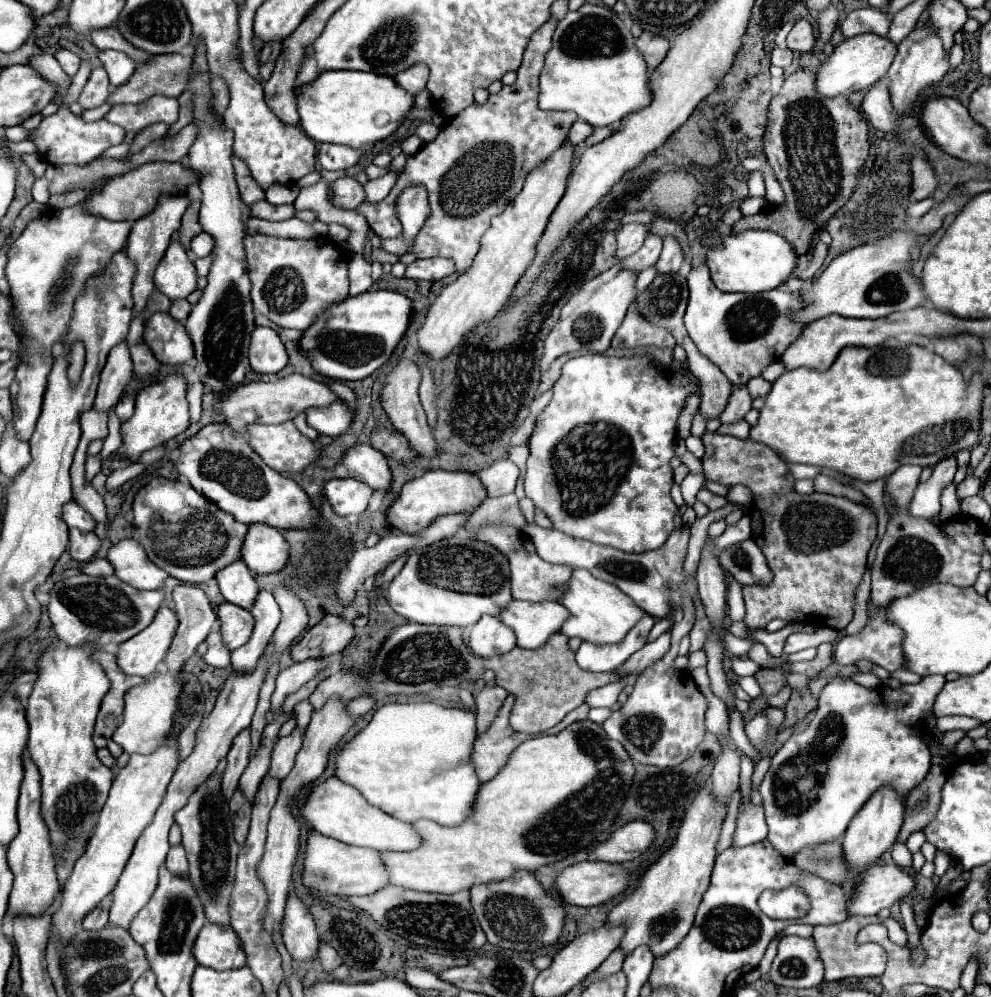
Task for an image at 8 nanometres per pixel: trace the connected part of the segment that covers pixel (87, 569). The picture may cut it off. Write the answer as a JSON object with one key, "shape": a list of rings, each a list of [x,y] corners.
{"shape":[[[93,558],[85,564],[81,564],[79,570],[83,574],[91,574],[91,576],[109,576],[109,574],[113,574],[113,568],[105,558]]]}

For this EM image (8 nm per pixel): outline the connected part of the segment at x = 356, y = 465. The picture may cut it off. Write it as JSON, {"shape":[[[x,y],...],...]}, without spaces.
{"shape":[[[355,444],[345,452],[343,464],[351,478],[365,482],[373,490],[387,492],[391,488],[391,470],[387,458],[369,444]]]}

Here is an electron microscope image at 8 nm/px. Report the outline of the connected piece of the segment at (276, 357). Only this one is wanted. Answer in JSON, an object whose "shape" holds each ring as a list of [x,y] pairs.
{"shape":[[[255,328],[249,346],[249,364],[259,374],[275,374],[287,364],[287,350],[271,328]]]}

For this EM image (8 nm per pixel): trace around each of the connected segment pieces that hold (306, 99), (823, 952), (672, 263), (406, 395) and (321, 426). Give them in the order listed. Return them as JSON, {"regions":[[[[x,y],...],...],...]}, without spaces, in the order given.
{"regions":[[[[355,70],[325,72],[315,84],[303,88],[297,100],[301,126],[307,136],[317,142],[345,144],[351,148],[361,148],[393,134],[415,104],[415,96],[403,90],[391,76]]],[[[851,916],[847,918],[845,922],[841,924],[831,924],[831,926],[815,926],[815,932],[813,932],[813,940],[815,940],[815,948],[819,952],[819,958],[825,966],[825,980],[843,980],[843,978],[851,978],[851,976],[857,976],[857,978],[863,978],[863,976],[881,976],[883,970],[885,970],[885,964],[887,964],[887,954],[885,950],[879,946],[879,944],[857,944],[855,942],[855,936],[857,932],[871,924],[871,922],[885,922],[887,930],[889,930],[889,938],[893,938],[895,944],[899,946],[905,946],[907,944],[907,934],[905,930],[901,928],[901,924],[893,918],[887,918],[887,920],[881,920],[879,916]]],[[[667,236],[663,240],[663,252],[659,256],[659,262],[657,262],[657,272],[663,274],[663,272],[679,272],[683,264],[683,250],[681,250],[681,244],[675,236]]],[[[401,362],[401,364],[387,376],[387,382],[385,382],[383,392],[381,392],[381,402],[383,402],[385,412],[387,412],[389,418],[391,418],[393,426],[399,428],[399,432],[411,442],[413,450],[417,450],[421,456],[431,456],[431,452],[435,452],[435,438],[433,438],[431,426],[427,424],[425,410],[423,410],[423,406],[421,406],[421,402],[419,402],[419,394],[417,394],[419,382],[421,382],[421,374],[419,374],[417,366],[411,364],[411,362]]],[[[335,400],[329,406],[321,408],[309,408],[307,410],[307,422],[313,426],[319,434],[327,434],[331,438],[339,438],[345,434],[353,420],[355,420],[355,408],[343,400]]]]}

